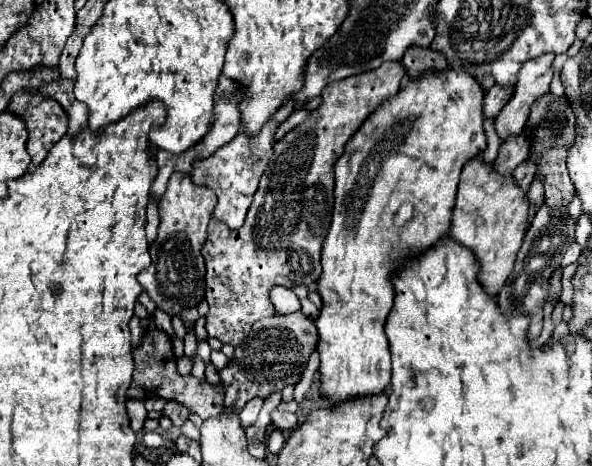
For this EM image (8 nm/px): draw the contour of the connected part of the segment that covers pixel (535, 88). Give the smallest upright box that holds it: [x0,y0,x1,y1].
[495,53,553,139]

